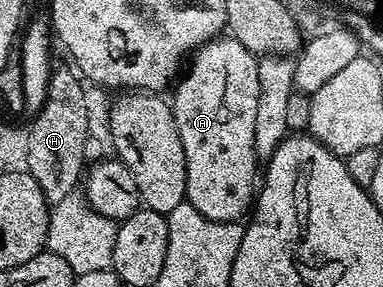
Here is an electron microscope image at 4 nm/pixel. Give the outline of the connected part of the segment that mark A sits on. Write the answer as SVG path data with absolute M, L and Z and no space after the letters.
M233 38L222 39L208 40L193 53L189 61L190 69L189 64L185 69L186 77L184 72L181 79L173 85L172 107L176 118L176 130L180 134L180 146L186 159L185 203L191 204L196 212L204 214L204 218L212 218L212 222L232 224L241 221L241 216L245 217L251 211L256 200L260 161L254 153L254 135L256 106L260 106L260 74L259 57L240 46L240 42Z

